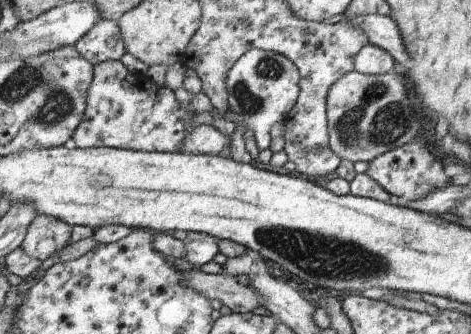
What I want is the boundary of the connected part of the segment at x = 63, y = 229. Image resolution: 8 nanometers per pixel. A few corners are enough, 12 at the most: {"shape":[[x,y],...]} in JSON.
{"shape":[[38,215],[23,246],[28,256],[43,261],[63,251],[72,225]]}

